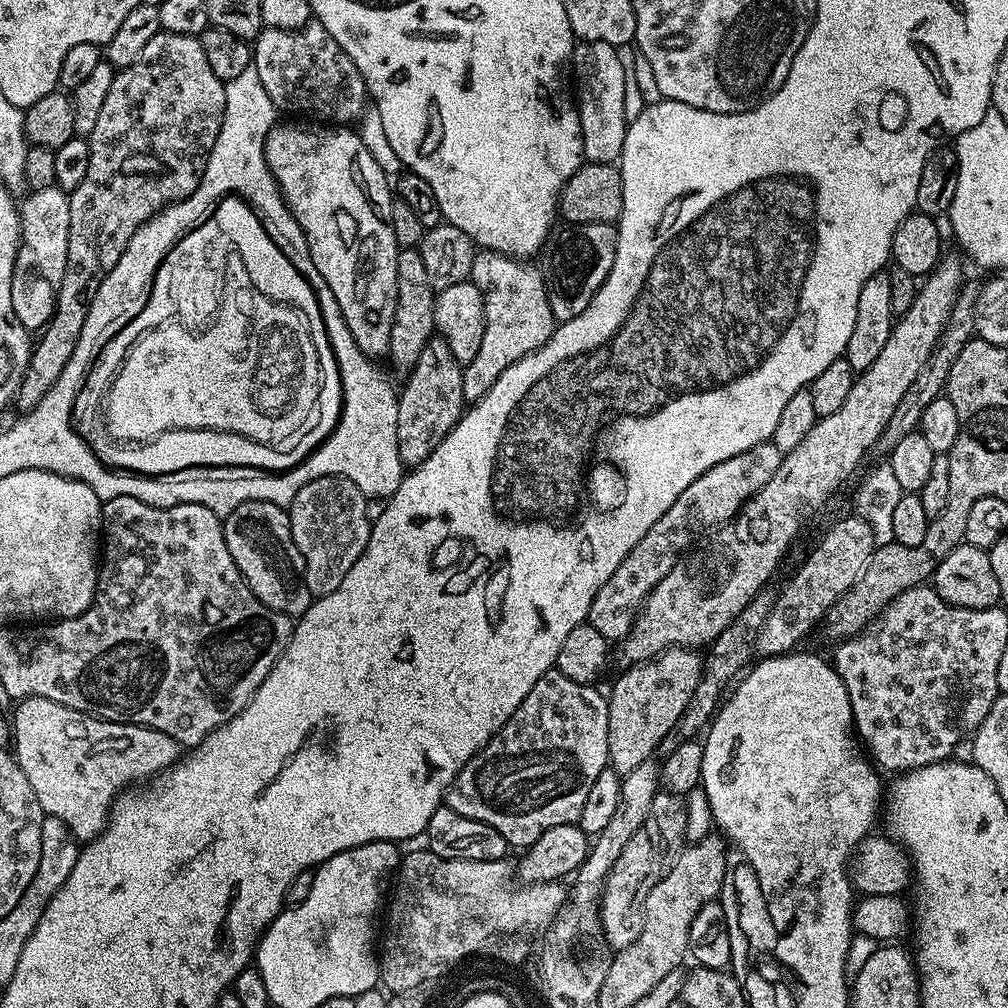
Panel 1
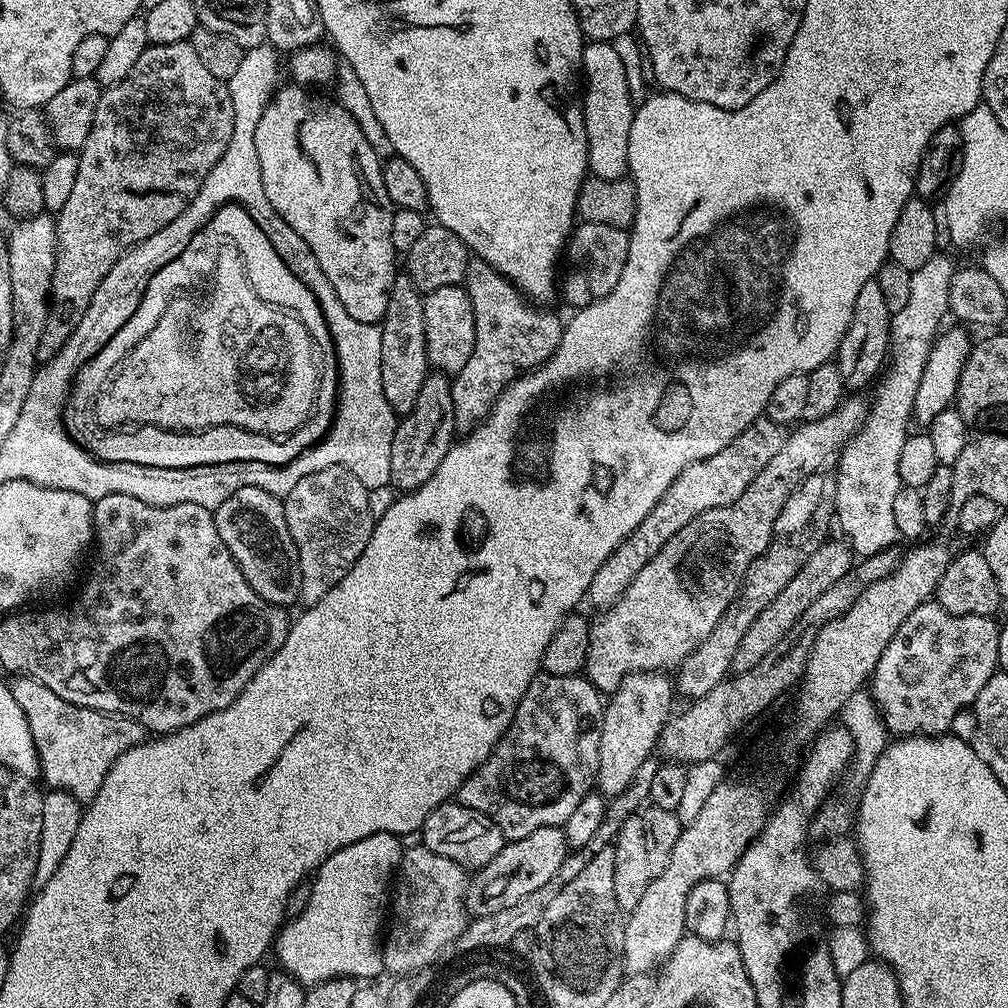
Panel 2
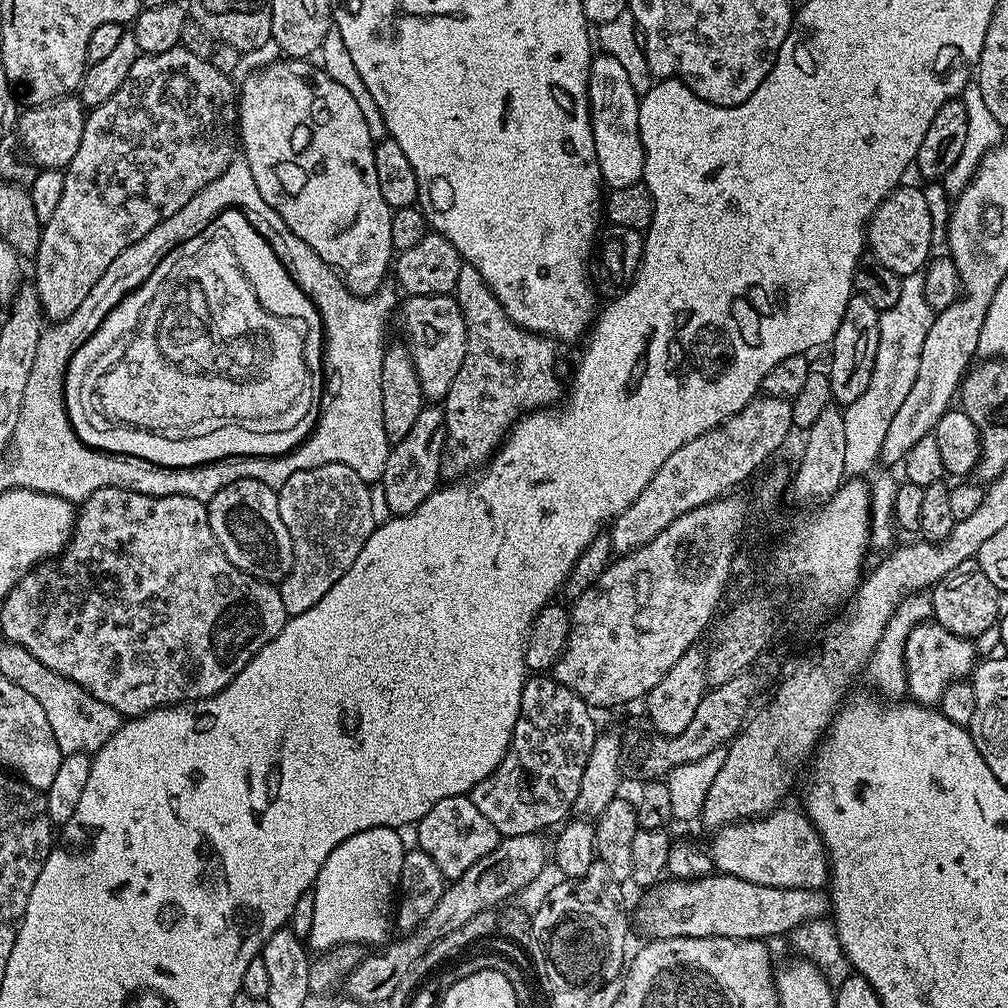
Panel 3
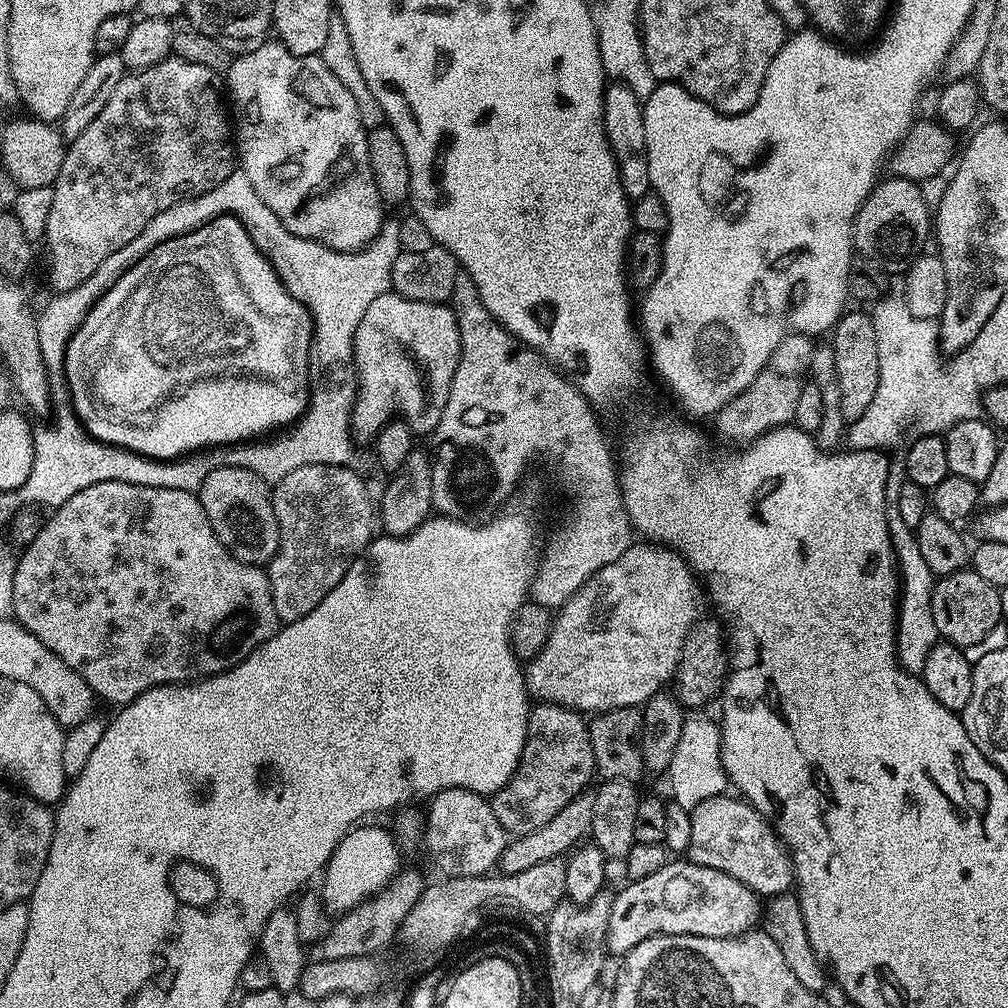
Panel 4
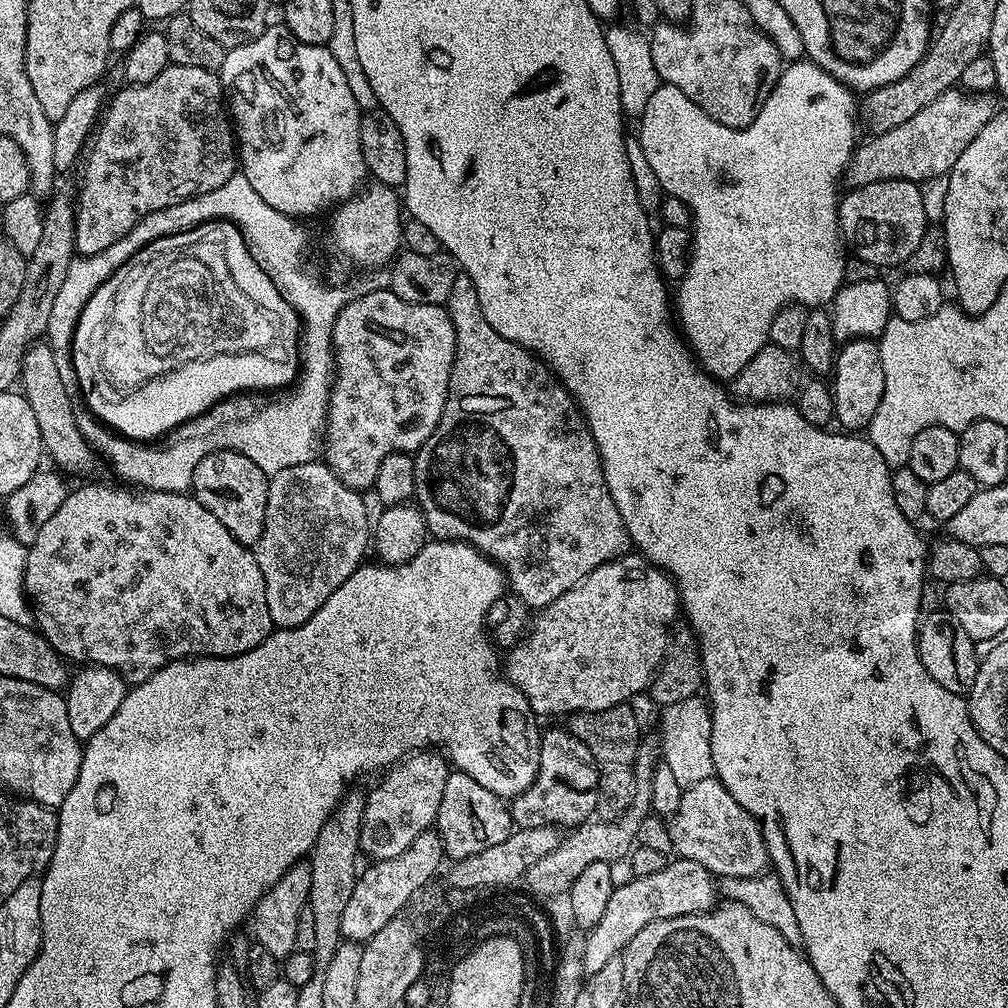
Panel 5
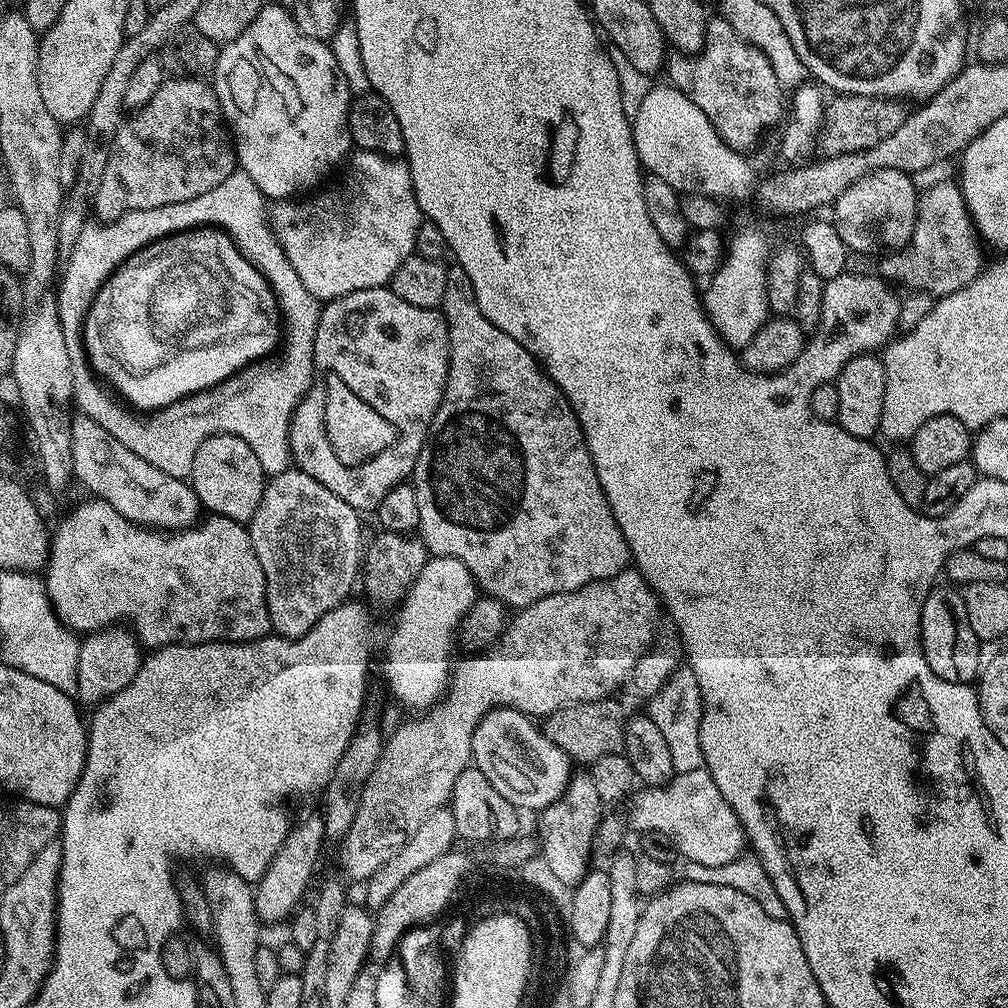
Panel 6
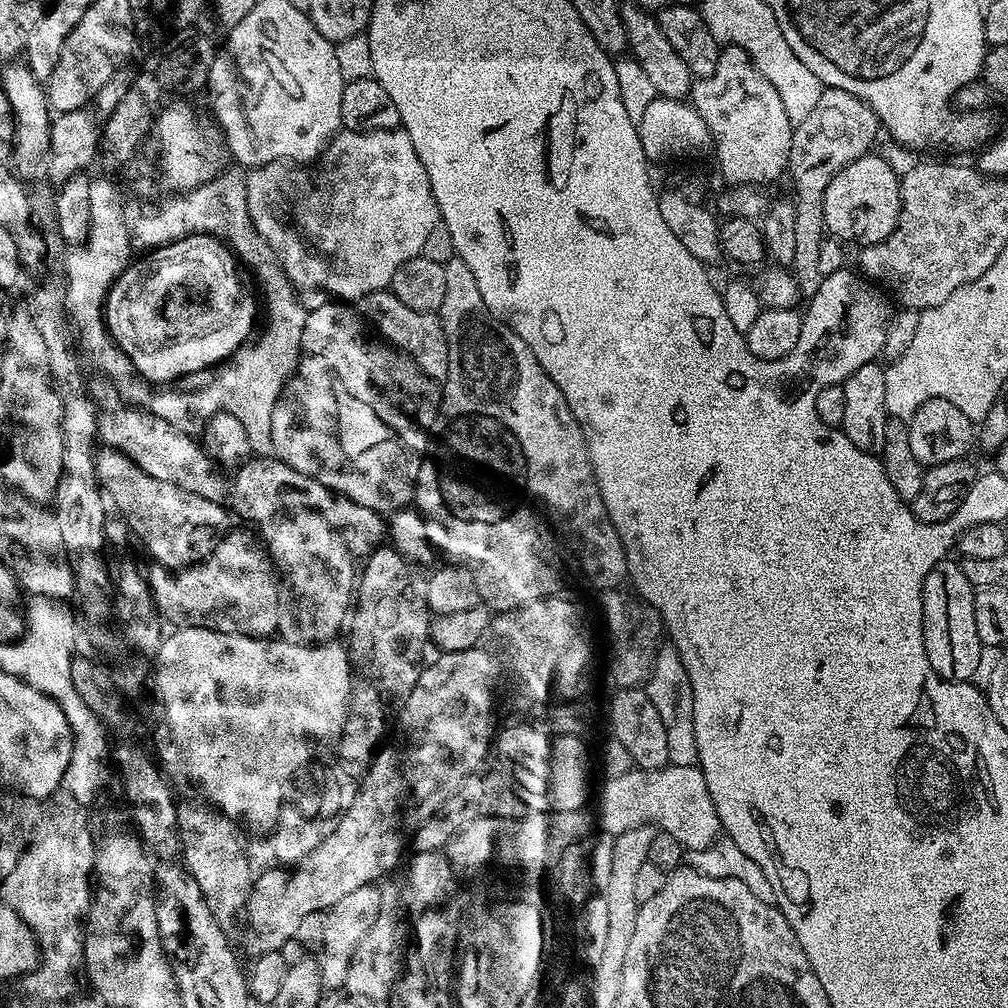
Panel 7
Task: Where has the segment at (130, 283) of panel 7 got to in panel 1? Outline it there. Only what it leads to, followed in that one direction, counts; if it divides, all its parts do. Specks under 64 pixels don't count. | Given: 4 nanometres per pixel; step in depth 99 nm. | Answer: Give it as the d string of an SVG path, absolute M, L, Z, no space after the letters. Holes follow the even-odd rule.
M225 198L218 205L218 220L220 216L220 233L216 240L208 240L201 234L196 243L196 260L208 260L208 264L216 264L220 272L220 284L224 284L224 300L220 300L220 312L216 312L216 324L212 324L212 332L208 336L188 336L184 328L176 328L169 323L168 313L172 308L170 293L172 280L164 280L164 276L154 278L154 286L146 306L116 337L108 342L100 356L93 364L88 375L84 377L84 385L80 388L78 398L72 407L72 423L77 434L88 443L88 449L94 453L103 464L117 470L143 472L149 476L161 476L163 472L173 472L183 468L202 468L214 464L233 464L234 466L254 466L265 470L283 470L299 464L312 449L318 447L331 434L340 419L341 404L324 404L325 384L332 384L332 379L325 376L325 368L321 363L320 349L316 347L312 324L308 313L299 304L284 300L284 296L276 296L276 276L280 276L280 268L272 268L272 247L274 242L270 234L262 226L249 204L239 198Z

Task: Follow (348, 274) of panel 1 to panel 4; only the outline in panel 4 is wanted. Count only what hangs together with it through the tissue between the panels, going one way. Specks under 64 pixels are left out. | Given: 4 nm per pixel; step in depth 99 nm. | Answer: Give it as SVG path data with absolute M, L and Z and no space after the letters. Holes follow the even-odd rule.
M266 42L254 50L239 53L228 65L226 79L228 79L228 84L226 80L226 92L230 97L230 112L234 117L234 147L238 153L238 168L239 171L246 174L246 178L250 178L250 186L254 186L258 198L262 198L262 202L266 202L266 206L270 206L270 210L274 210L274 214L278 214L282 226L286 226L286 230L290 230L290 234L310 238L314 242L325 244L339 252L358 252L367 246L380 233L380 225L386 219L386 213L384 213L386 208L378 194L374 174L370 170L368 132L359 117L354 97L346 86L330 72L326 62L321 60L319 55L299 56L290 50L286 50L284 44Z

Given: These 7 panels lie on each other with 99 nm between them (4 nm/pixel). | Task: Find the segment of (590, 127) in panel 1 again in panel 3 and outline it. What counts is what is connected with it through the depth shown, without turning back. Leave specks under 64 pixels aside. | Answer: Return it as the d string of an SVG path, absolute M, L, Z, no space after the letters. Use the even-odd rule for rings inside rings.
M605 54L593 55L588 75L588 109L601 181L609 189L618 190L641 183L644 178L644 147L638 126L640 97L630 86L625 67L616 58Z

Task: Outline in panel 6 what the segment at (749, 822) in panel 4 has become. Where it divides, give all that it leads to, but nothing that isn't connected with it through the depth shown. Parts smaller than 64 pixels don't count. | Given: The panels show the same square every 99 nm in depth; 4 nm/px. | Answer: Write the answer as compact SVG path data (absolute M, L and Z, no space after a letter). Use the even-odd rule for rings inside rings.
M703 766L698 770L690 770L673 776L672 781L661 788L644 788L637 791L631 797L631 804L632 809L626 812L631 827L635 831L637 828L637 833L640 834L646 832L666 834L666 838L670 838L670 842L674 842L677 853L685 861L702 862L702 866L726 866L737 860L739 856L745 855L746 837L742 822L738 818L738 814L734 814L734 810L730 810L730 802L726 802L726 798L722 798L722 790L718 790L718 786L714 786L714 778L710 778L708 769Z

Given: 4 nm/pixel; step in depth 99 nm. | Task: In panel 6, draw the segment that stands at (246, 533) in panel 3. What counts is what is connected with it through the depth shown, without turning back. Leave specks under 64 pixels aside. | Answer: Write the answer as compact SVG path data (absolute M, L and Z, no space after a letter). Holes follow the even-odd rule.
M219 432L201 439L194 454L190 483L209 513L248 522L262 501L266 474L262 470L262 462L258 462L254 450L250 450L241 436Z

